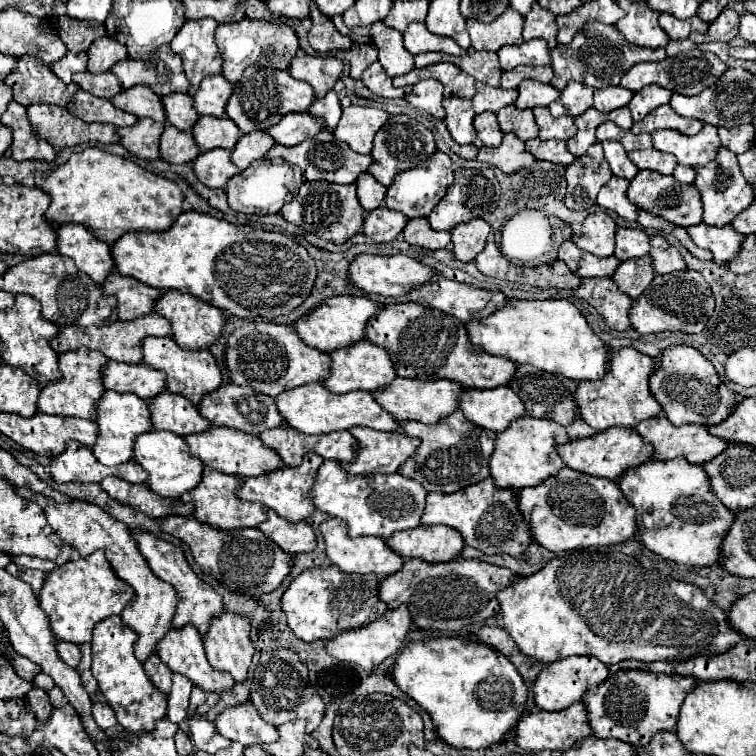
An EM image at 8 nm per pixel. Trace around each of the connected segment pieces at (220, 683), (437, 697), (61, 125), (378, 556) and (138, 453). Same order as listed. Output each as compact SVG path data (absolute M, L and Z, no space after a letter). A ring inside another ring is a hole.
M195 628L167 632L167 636L157 642L157 650L159 658L165 666L169 666L171 672L187 676L193 686L205 692L221 694L235 686L235 680L231 680L231 676L223 676L223 672L215 672L209 666L203 638L199 632L195 632Z
M429 638L421 642L409 642L395 662L393 680L433 718L439 738L455 748L479 750L497 744L505 732L515 728L527 702L527 686L509 658L501 656L501 652L495 648L467 638Z
M31 104L27 108L27 118L33 126L33 130L47 140L55 150L63 150L67 146L83 144L83 142L103 142L103 144L115 144L117 134L115 128L109 124L99 122L83 122L75 116L71 116L61 106L49 106L49 104Z
M329 518L319 526L323 540L325 540L325 554L327 558L333 562L333 566L337 566L341 572L345 574L375 574L379 578L395 574L401 566L403 566L403 558L397 556L391 548L387 548L387 544L377 538L377 536L357 536L351 538L347 536L347 524L343 524L343 520L339 518Z
M151 430L151 432L139 434L135 438L135 460L149 474L145 484L155 494L165 496L165 498L173 498L173 500L181 498L181 494L195 488L195 484L199 484L199 476L203 472L203 464L189 454L185 440L181 436L165 432L165 430Z

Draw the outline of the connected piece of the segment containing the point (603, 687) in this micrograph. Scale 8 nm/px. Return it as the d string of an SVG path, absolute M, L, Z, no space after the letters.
M621 670L605 682L589 688L583 696L591 730L597 738L617 738L627 744L647 744L659 730L673 730L683 698L695 686L695 678L677 674L653 674L643 670Z

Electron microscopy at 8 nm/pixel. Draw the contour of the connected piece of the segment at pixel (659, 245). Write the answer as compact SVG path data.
M663 236L651 238L651 258L655 274L669 274L685 268L685 262L675 246L671 246Z

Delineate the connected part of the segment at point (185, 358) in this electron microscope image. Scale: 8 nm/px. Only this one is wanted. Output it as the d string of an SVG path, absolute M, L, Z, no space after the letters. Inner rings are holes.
M147 336L141 348L143 348L143 364L167 374L167 390L189 398L195 406L201 402L205 394L221 386L221 370L209 350L183 350L177 346L173 336L163 336L163 338Z

